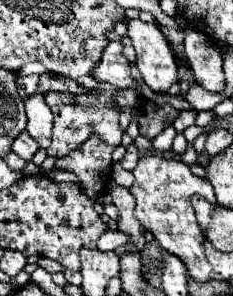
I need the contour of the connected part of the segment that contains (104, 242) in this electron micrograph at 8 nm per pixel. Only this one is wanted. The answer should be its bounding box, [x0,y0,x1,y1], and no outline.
[98,230,128,250]

